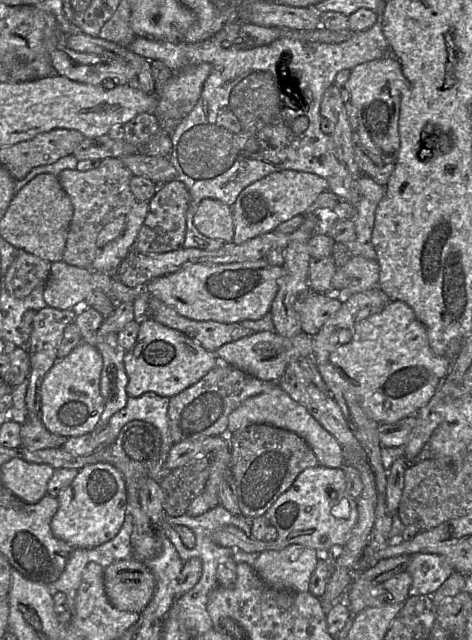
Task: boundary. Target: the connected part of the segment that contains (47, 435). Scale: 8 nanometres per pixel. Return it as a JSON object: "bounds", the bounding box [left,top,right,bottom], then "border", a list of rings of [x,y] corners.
{"bounds":[20,413,68,451],"border":[[[40,413],[21,424],[20,437],[21,447],[29,451],[62,447],[68,439],[49,432],[42,422]]]}

